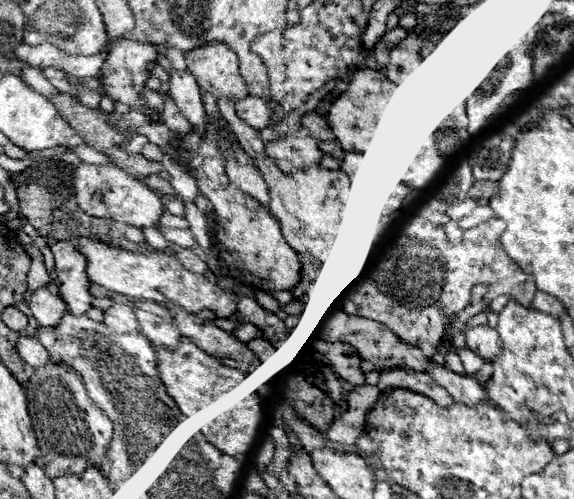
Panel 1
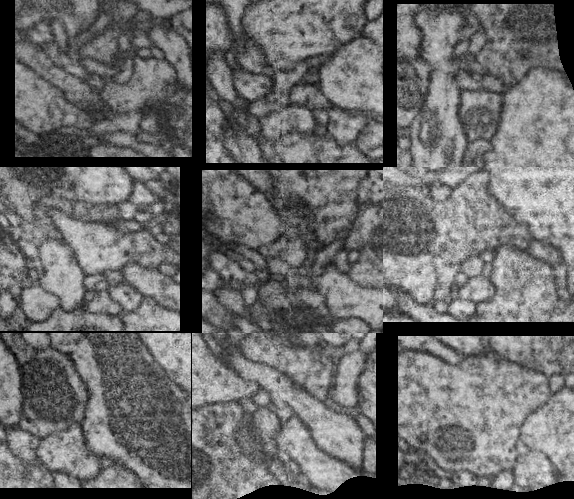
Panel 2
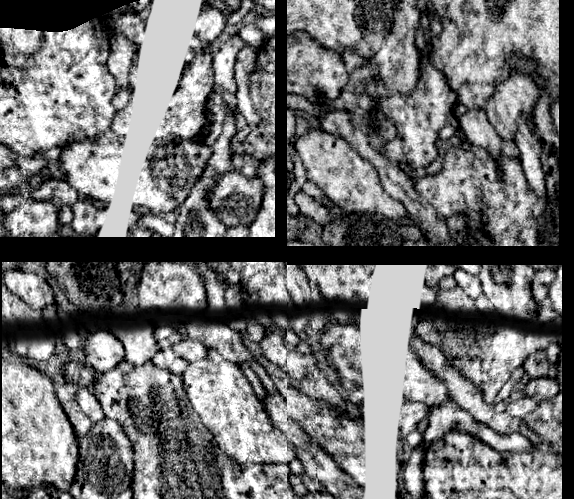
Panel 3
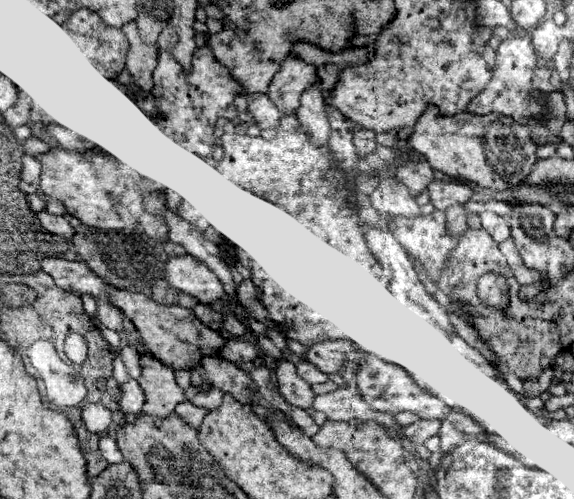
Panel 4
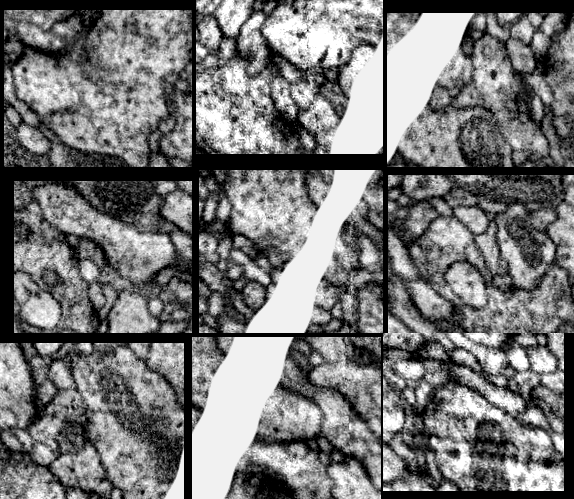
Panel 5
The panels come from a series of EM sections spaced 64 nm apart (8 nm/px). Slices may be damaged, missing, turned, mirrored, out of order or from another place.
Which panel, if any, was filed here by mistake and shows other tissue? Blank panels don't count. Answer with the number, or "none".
none

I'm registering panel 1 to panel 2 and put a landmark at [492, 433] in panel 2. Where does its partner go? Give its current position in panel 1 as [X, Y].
[493, 483]

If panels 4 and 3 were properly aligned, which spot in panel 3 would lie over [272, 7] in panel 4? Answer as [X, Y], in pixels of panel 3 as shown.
[491, 7]

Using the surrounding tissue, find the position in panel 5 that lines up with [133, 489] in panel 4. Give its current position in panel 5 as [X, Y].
[86, 415]

